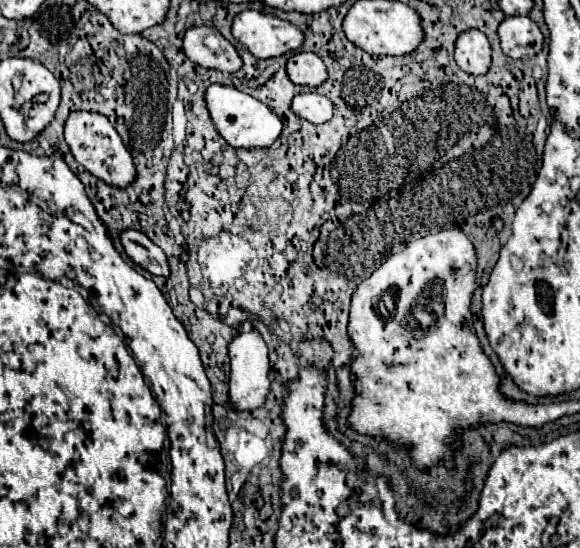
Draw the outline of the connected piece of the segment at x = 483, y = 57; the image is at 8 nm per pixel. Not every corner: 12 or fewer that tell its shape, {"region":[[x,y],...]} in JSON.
{"region":[[480,30],[460,34],[454,60],[464,72],[490,70],[492,50]]}

